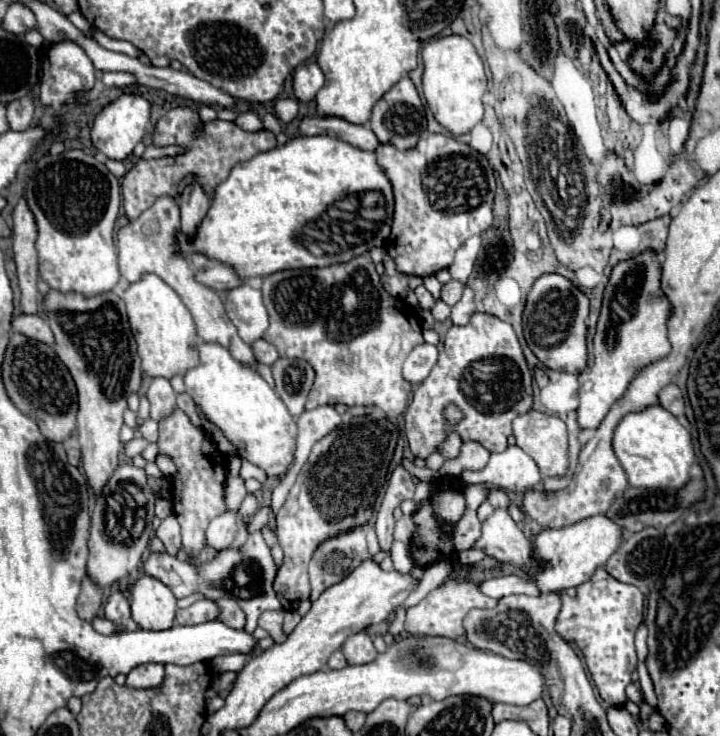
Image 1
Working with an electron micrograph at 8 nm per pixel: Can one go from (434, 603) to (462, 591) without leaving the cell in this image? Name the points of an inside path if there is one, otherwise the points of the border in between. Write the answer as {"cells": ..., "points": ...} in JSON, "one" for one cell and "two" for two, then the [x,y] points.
{"cells":"one","points":[[438,600]]}

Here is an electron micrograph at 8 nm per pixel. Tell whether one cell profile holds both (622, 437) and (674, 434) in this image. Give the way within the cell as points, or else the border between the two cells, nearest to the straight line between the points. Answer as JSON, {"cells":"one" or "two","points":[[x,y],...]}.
{"cells":"one","points":[[635,423]]}

